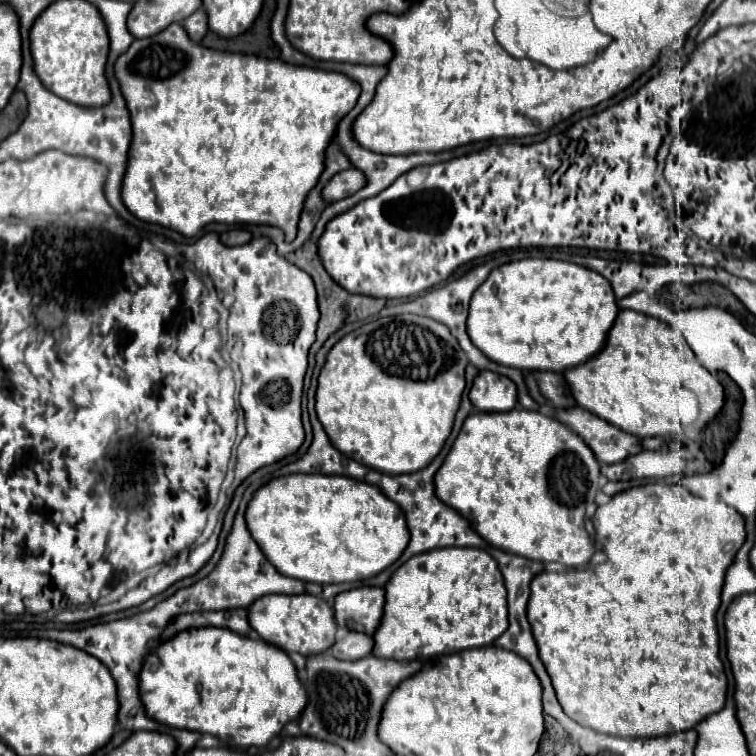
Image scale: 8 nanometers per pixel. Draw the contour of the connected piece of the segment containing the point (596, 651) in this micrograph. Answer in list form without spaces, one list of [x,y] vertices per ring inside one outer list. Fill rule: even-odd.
[[[647,483],[641,487],[631,487],[611,497],[607,505],[599,505],[595,515],[591,517],[595,527],[595,539],[601,543],[601,549],[607,555],[607,561],[601,565],[577,569],[567,567],[559,561],[543,563],[543,570],[531,581],[531,599],[527,607],[527,619],[533,629],[533,637],[539,647],[539,657],[553,681],[557,699],[563,711],[583,727],[589,727],[599,733],[619,735],[619,737],[659,737],[669,733],[679,733],[693,729],[707,715],[723,709],[727,695],[727,677],[723,671],[723,663],[719,659],[719,637],[715,613],[721,603],[721,587],[725,579],[725,569],[731,565],[737,549],[745,541],[745,523],[743,517],[727,507],[725,503],[707,501],[703,497],[691,495],[683,485],[661,485]]]

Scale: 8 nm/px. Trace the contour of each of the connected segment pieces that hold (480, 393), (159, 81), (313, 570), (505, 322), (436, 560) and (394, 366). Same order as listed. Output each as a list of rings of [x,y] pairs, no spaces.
[[[481,371],[473,381],[469,399],[479,411],[511,411],[517,403],[517,387],[499,373]]]
[[[173,23],[167,29],[159,31],[153,37],[147,39],[135,39],[131,47],[119,55],[115,61],[115,77],[119,81],[121,93],[127,101],[127,109],[131,113],[131,127],[133,127],[133,137],[131,137],[131,147],[129,147],[129,161],[127,161],[127,171],[123,177],[123,187],[121,187],[121,199],[127,205],[127,209],[141,221],[149,223],[159,223],[161,227],[173,229],[185,237],[193,237],[201,227],[207,223],[227,223],[227,225],[237,225],[237,223],[253,223],[253,225],[273,225],[279,227],[285,233],[285,241],[291,243],[297,233],[297,221],[299,213],[303,209],[305,195],[313,189],[317,183],[321,171],[323,171],[323,161],[325,161],[325,147],[329,145],[337,121],[349,113],[359,97],[359,87],[351,83],[341,73],[333,71],[319,71],[319,69],[309,69],[309,67],[297,67],[289,65],[283,61],[269,61],[261,59],[255,55],[241,55],[241,53],[219,53],[207,47],[201,47],[197,43],[191,43],[187,39],[187,33],[183,31],[181,23]]]
[[[293,473],[259,487],[245,511],[251,537],[283,575],[319,585],[373,577],[395,563],[409,543],[405,515],[375,485],[341,475]]]
[[[523,259],[523,261],[513,261],[513,263],[505,263],[497,269],[491,271],[491,275],[487,277],[487,281],[483,285],[477,287],[477,291],[473,293],[471,297],[471,303],[469,303],[469,317],[467,317],[467,333],[473,341],[473,345],[483,351],[489,359],[493,359],[495,363],[501,363],[501,365],[507,365],[507,367],[515,367],[515,369],[521,369],[521,371],[555,371],[555,373],[561,373],[569,367],[575,367],[583,361],[587,361],[589,357],[593,357],[605,343],[605,335],[607,331],[611,329],[615,317],[619,313],[619,307],[617,307],[617,299],[613,295],[613,289],[611,289],[611,283],[587,269],[587,267],[581,267],[581,265],[575,265],[575,263],[567,263],[567,261],[557,261],[557,259]]]
[[[445,547],[411,557],[385,585],[385,609],[373,635],[373,655],[395,661],[427,661],[435,655],[491,645],[507,629],[507,591],[497,561],[483,549]]]
[[[405,313],[405,315],[399,315],[399,317],[379,317],[379,319],[363,325],[363,327],[347,333],[327,353],[323,369],[321,369],[321,375],[319,375],[317,395],[315,395],[315,399],[317,399],[317,417],[319,417],[325,433],[329,435],[333,447],[339,449],[343,455],[347,455],[349,459],[359,461],[361,465],[367,465],[367,467],[371,467],[375,471],[383,471],[383,473],[391,473],[391,475],[411,473],[415,469],[423,469],[441,451],[445,439],[451,433],[453,419],[455,419],[455,413],[457,413],[459,403],[461,403],[461,393],[465,389],[465,367],[467,367],[467,357],[461,351],[457,339],[451,335],[451,331],[443,323],[433,321],[429,317],[411,315],[411,313]]]

